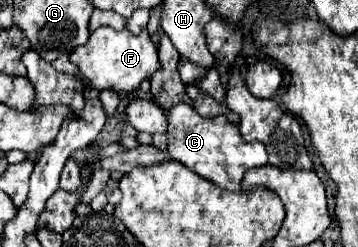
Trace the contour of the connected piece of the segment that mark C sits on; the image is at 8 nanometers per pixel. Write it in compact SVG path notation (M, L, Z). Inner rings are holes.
M178 103L170 107L168 115L168 149L172 159L184 163L188 169L198 173L204 179L214 181L218 187L228 191L238 191L246 169L266 165L266 149L264 143L252 141L246 143L240 137L240 129L236 123L228 123L226 115L218 117L202 117L196 115L196 109L186 103Z

